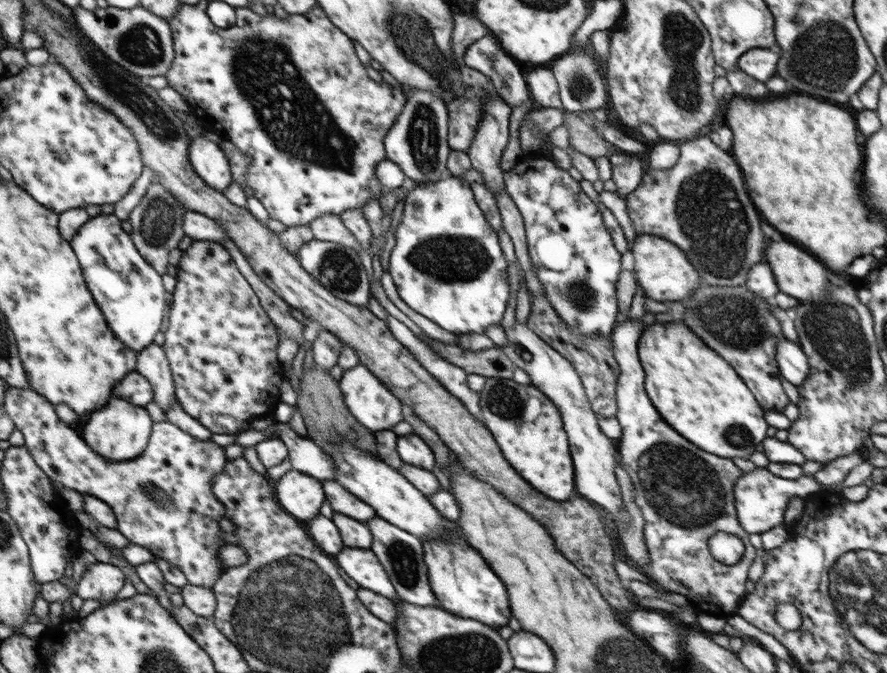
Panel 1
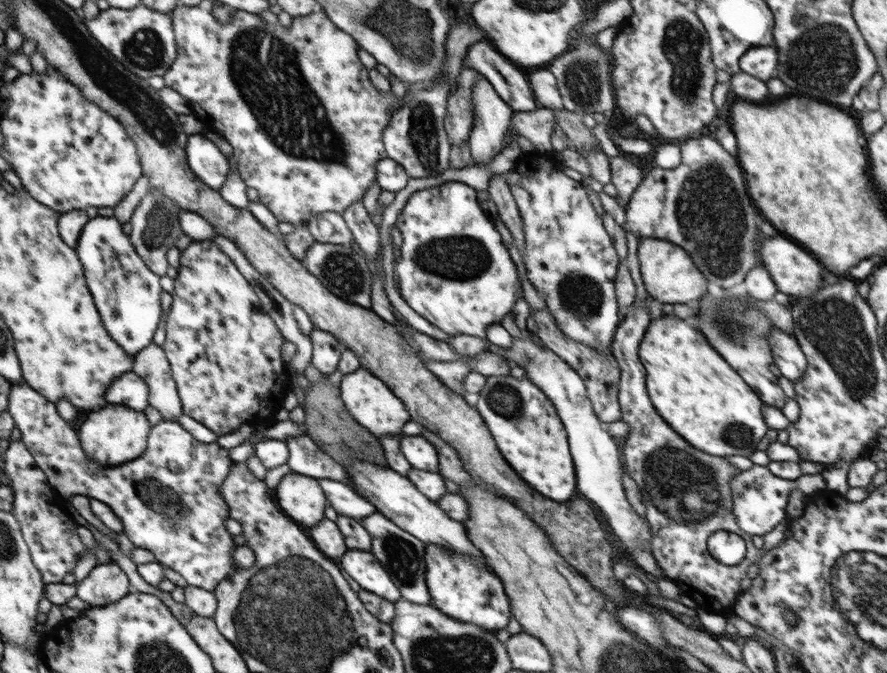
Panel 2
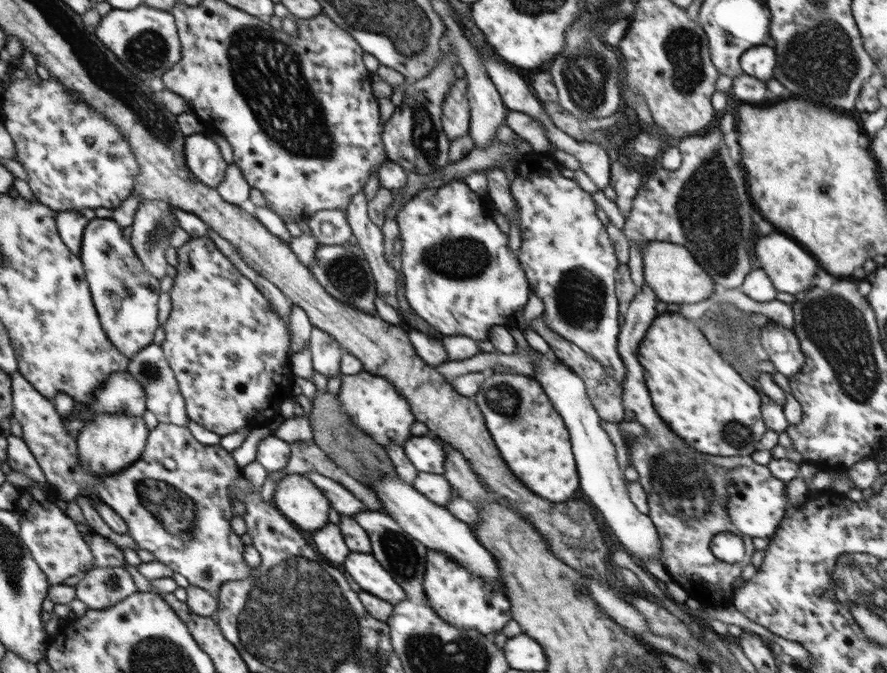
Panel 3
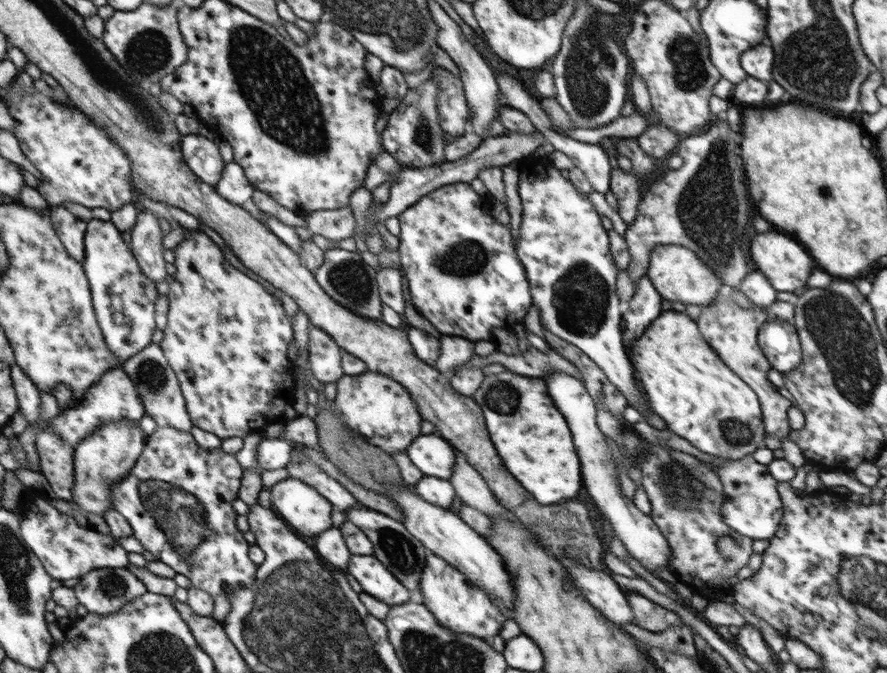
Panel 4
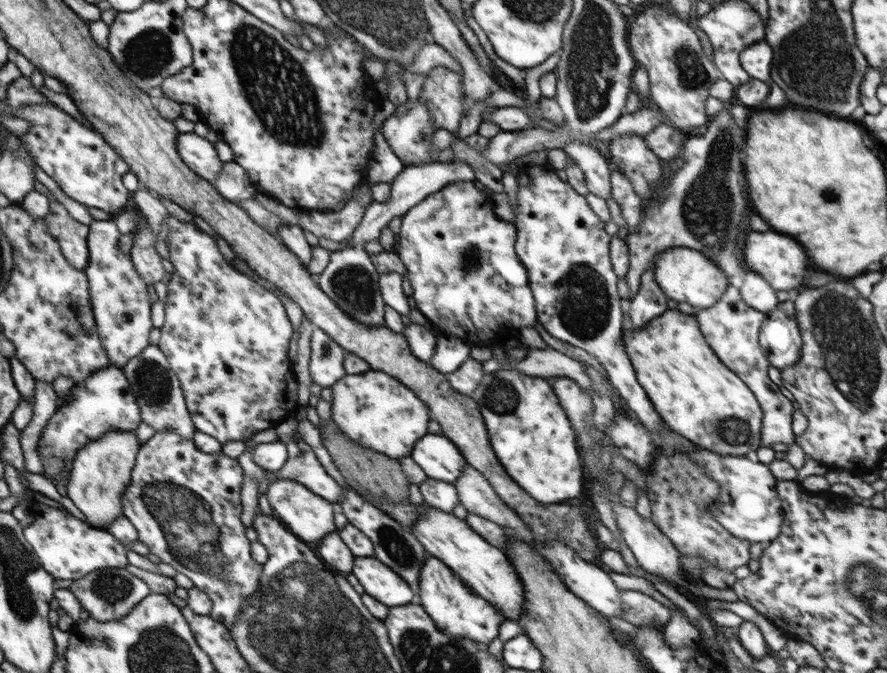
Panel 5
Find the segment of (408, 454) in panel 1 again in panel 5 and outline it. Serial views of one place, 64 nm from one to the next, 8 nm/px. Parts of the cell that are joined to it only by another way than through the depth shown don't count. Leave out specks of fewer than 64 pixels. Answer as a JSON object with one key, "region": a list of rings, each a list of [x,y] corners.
{"region":[[[425,434],[414,445],[411,457],[427,477],[452,485],[467,465],[459,448],[443,434]]]}

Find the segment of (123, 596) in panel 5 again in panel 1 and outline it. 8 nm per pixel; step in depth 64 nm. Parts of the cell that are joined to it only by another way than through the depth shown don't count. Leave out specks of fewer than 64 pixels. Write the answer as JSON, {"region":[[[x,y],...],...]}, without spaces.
{"region":[[[92,563],[82,573],[82,578],[76,586],[76,595],[82,600],[98,600],[110,602],[124,588],[126,578],[119,567],[110,563]]]}

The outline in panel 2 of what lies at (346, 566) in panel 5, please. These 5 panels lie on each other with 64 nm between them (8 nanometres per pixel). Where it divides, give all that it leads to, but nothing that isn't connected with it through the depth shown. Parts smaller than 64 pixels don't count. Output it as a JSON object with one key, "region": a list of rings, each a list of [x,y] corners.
{"region":[[[326,518],[310,527],[310,538],[328,558],[335,561],[349,549],[337,524]]]}

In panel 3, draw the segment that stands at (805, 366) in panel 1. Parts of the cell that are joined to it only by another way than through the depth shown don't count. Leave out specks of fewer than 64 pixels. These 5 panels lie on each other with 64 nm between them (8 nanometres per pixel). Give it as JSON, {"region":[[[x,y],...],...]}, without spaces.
{"region":[[[770,321],[761,327],[760,341],[762,342],[762,348],[768,353],[768,361],[772,362],[774,368],[780,374],[789,377],[802,373],[801,366],[806,358],[800,349],[800,344],[794,330]]]}

